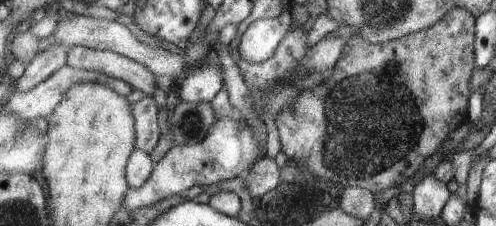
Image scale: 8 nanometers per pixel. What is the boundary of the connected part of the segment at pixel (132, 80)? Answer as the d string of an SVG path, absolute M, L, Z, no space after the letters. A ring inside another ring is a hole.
M75 45L67 52L66 65L76 69L104 72L125 81L132 89L141 90L147 98L152 96L154 85L150 69L112 50Z

